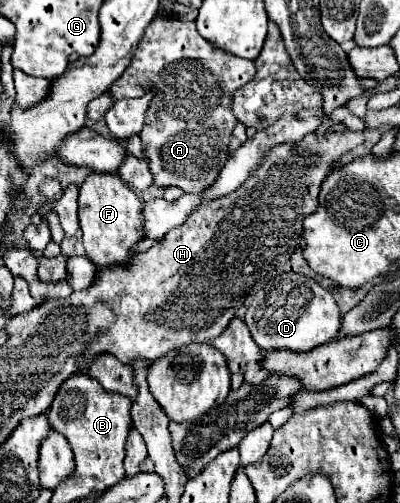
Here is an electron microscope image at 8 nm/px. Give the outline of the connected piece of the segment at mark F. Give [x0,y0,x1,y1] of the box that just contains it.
[79,171,143,267]

